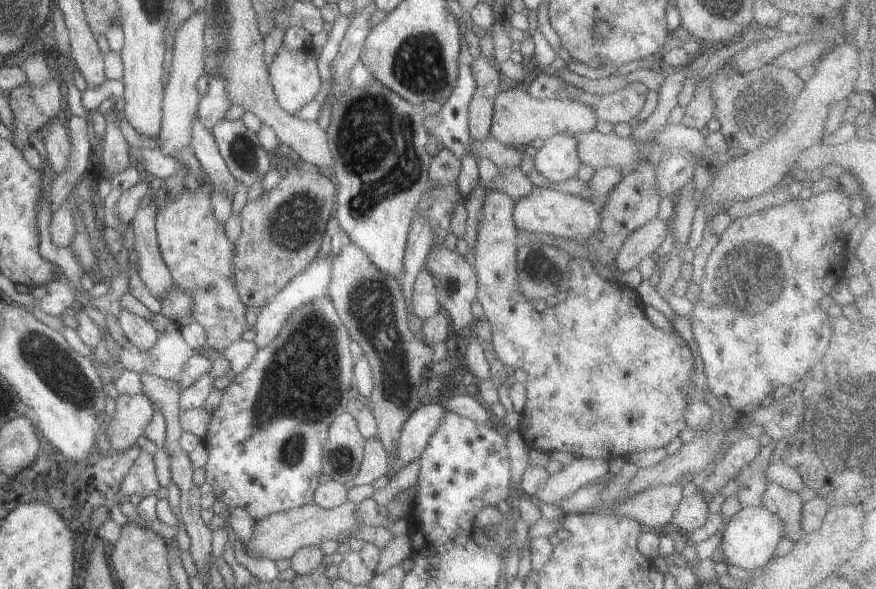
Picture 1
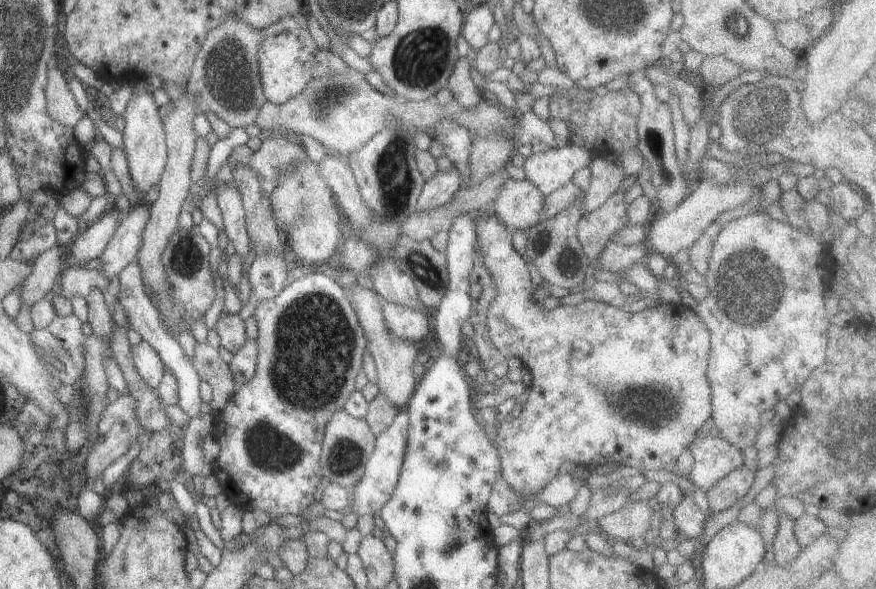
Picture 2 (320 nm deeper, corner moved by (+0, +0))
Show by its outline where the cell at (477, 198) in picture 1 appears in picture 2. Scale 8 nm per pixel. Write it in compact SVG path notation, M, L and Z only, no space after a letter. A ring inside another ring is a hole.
M459 57L455 62L445 88L465 110L473 108L483 98L482 90L477 89L471 80L471 69L465 57Z

